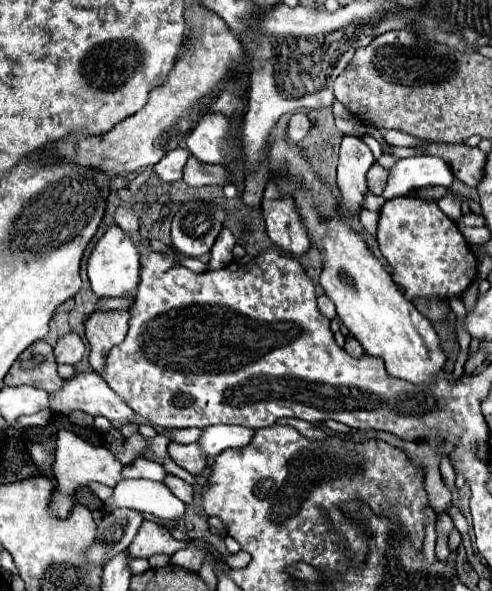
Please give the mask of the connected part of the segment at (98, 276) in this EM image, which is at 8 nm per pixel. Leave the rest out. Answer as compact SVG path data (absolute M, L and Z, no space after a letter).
M117 225L109 227L105 235L95 245L89 263L87 263L87 275L91 283L91 291L97 299L105 297L123 297L137 289L139 285L139 251L135 249L133 241L127 233L123 233Z

